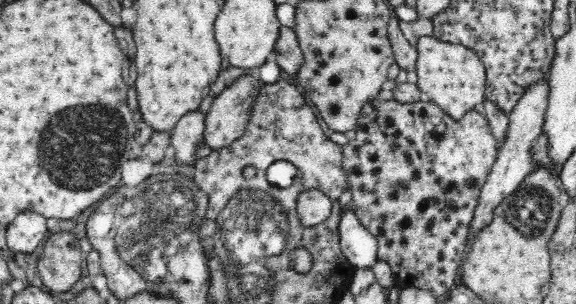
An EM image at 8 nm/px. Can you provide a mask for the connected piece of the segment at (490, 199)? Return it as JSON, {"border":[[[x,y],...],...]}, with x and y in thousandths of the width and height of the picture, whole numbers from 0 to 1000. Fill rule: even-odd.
{"border":[[[953,250],[946,263],[938,263],[936,273],[924,280],[917,303],[903,322],[894,359],[884,375],[885,408],[880,434],[877,434],[875,474],[865,500],[861,533],[854,546],[845,599],[833,625],[828,691],[825,691],[818,743],[814,743],[813,809],[818,806],[832,760],[839,760],[849,747],[849,737],[854,737],[858,694],[863,688],[863,678],[868,678],[870,658],[891,638],[891,628],[898,625],[899,612],[906,605],[910,586],[929,563],[925,546],[932,539],[932,530],[925,530],[925,516],[922,516],[922,487],[925,487],[925,467],[943,441],[951,309]]]}

